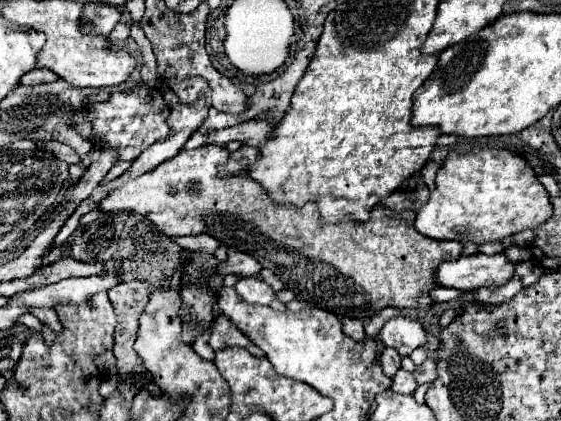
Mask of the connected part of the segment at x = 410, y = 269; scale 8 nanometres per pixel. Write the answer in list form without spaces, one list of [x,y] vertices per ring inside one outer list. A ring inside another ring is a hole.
[[[203,145],[203,147],[197,147],[197,149],[183,149],[183,151],[181,151],[179,155],[175,155],[173,159],[163,161],[161,165],[157,165],[157,167],[151,169],[151,171],[147,171],[145,175],[141,175],[141,177],[137,177],[137,179],[125,183],[123,187],[115,189],[113,193],[109,193],[109,197],[105,197],[105,199],[97,205],[97,209],[99,209],[101,213],[121,213],[121,211],[141,213],[141,215],[149,217],[155,225],[159,225],[159,229],[161,229],[165,235],[169,235],[169,237],[207,233],[207,235],[219,239],[221,243],[225,243],[225,245],[229,245],[229,247],[237,247],[239,251],[243,249],[245,253],[257,257],[257,261],[261,261],[263,267],[275,271],[275,273],[283,279],[285,287],[289,287],[289,289],[297,295],[297,299],[311,301],[315,307],[321,307],[321,309],[325,309],[325,311],[333,311],[333,313],[339,315],[339,317],[357,317],[357,319],[361,319],[361,317],[373,315],[375,311],[381,311],[383,307],[397,307],[397,309],[417,309],[417,307],[425,307],[425,309],[429,309],[429,307],[433,305],[433,301],[429,299],[429,291],[435,287],[433,271],[435,271],[437,263],[441,263],[443,259],[455,259],[455,257],[461,255],[463,245],[461,245],[459,241],[441,241],[441,239],[425,237],[425,235],[421,235],[421,233],[413,227],[415,211],[395,213],[393,209],[389,209],[389,207],[385,207],[385,205],[375,205],[375,207],[371,209],[369,221],[365,221],[365,223],[359,223],[359,221],[355,223],[351,217],[345,217],[345,219],[339,221],[339,223],[327,223],[327,221],[321,217],[319,209],[317,209],[313,203],[305,203],[303,207],[297,207],[297,205],[293,205],[293,203],[275,203],[275,201],[269,197],[269,193],[261,187],[261,183],[257,183],[255,179],[251,179],[251,177],[247,177],[247,175],[233,175],[233,173],[229,173],[227,177],[219,177],[219,165],[225,165],[227,159],[229,159],[229,155],[231,155],[231,153],[229,153],[229,149],[227,149],[225,145]]]

